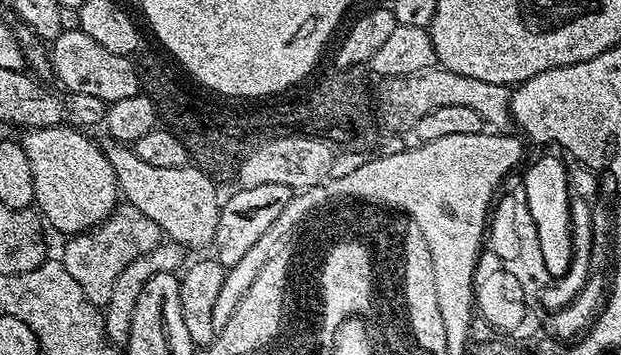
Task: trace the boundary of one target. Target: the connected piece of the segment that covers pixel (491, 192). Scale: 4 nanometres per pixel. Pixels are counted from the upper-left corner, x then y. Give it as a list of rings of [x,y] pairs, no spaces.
[[[484,133],[441,137],[441,141],[433,141],[429,145],[408,147],[392,155],[380,154],[379,159],[368,158],[348,175],[335,175],[328,178],[326,183],[318,183],[306,191],[292,194],[281,217],[269,225],[266,233],[250,247],[245,257],[241,257],[241,261],[237,261],[237,265],[227,268],[225,285],[221,285],[217,301],[213,304],[216,324],[223,327],[229,317],[237,313],[239,299],[245,297],[249,285],[253,285],[257,273],[261,273],[265,261],[272,259],[284,238],[289,237],[291,227],[295,227],[297,220],[303,219],[307,207],[321,205],[321,197],[336,195],[338,191],[355,191],[357,197],[387,199],[387,203],[407,207],[407,211],[411,211],[411,215],[423,223],[431,251],[435,251],[437,243],[443,239],[443,215],[475,215],[475,207],[493,205],[500,190],[495,179],[501,178],[503,171],[513,170],[523,155],[522,145],[513,136],[511,133]]]

